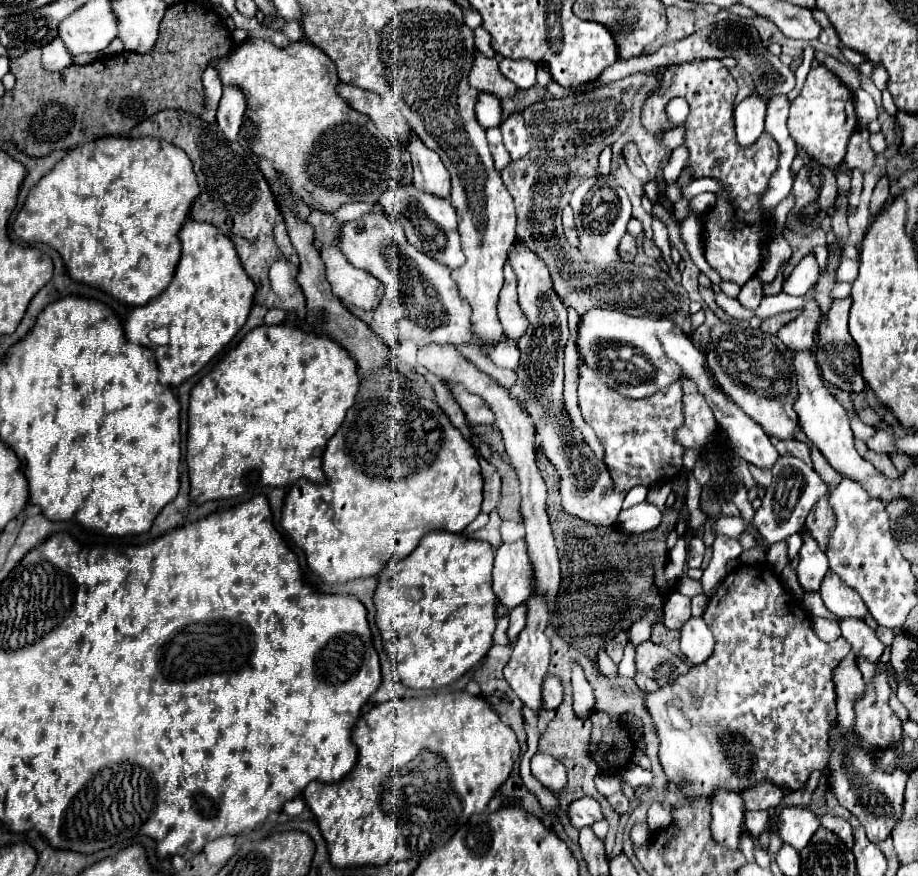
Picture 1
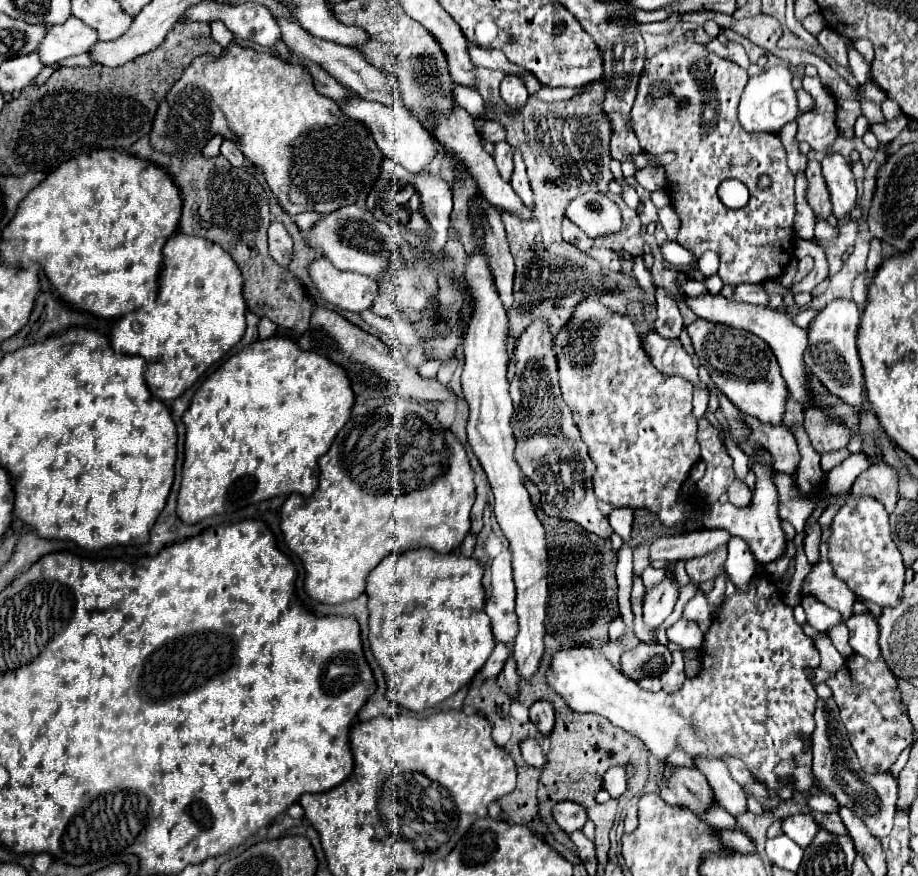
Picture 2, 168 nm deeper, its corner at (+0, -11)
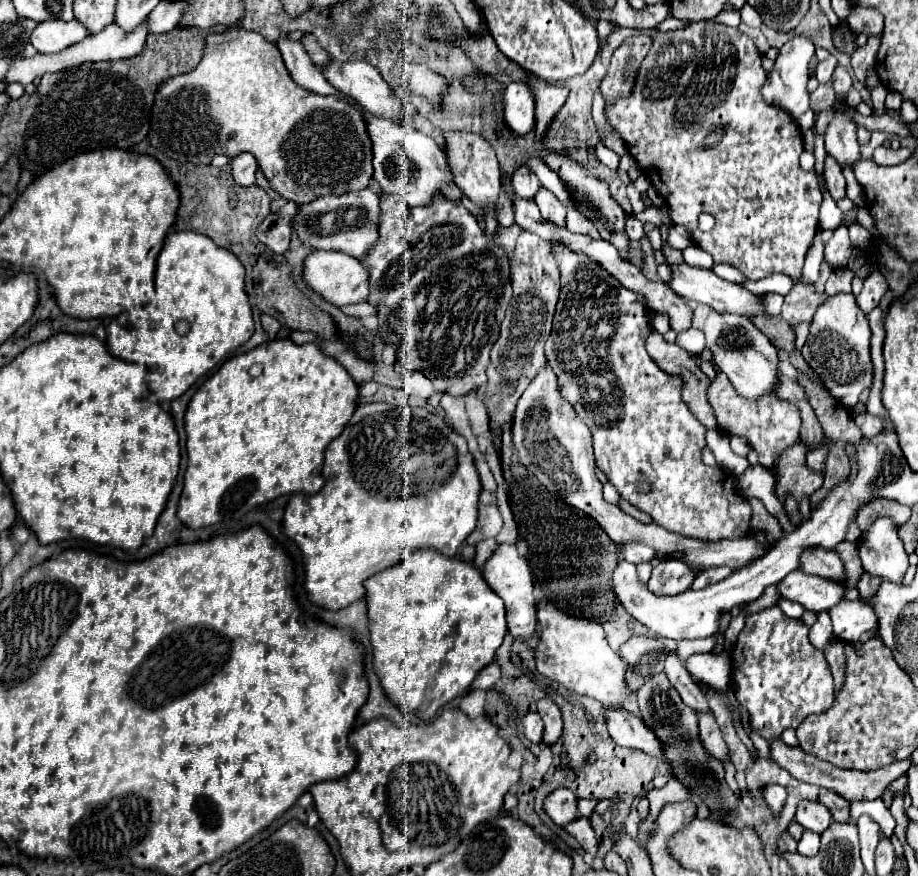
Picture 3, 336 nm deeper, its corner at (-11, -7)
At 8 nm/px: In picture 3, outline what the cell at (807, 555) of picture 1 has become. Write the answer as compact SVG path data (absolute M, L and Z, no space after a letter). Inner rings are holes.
M842 600L834 608L830 608L828 614L834 626L834 634L844 642L856 642L856 640L864 642L876 636L878 630L876 614L862 600L858 602Z

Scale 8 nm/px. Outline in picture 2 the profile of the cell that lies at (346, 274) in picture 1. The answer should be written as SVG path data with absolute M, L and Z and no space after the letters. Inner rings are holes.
M325 256L311 262L309 276L321 298L343 310L363 312L371 308L377 296L375 280L357 272L339 270Z

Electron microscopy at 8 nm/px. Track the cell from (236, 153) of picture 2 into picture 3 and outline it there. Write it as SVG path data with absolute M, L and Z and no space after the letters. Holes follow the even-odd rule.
M240 154L236 158L232 158L232 176L238 184L246 186L246 184L254 184L254 176L256 176L256 170L258 170L258 164L256 164L256 158L250 156L250 154Z

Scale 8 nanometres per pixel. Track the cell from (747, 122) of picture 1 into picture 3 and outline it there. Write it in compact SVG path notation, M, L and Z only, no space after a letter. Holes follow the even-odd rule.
M794 36L792 40L788 40L780 48L780 54L774 62L774 70L768 74L766 82L760 88L764 102L782 108L794 120L798 120L808 110L806 84L808 84L808 78L810 78L810 60L812 60L812 56L814 56L814 44L806 36Z

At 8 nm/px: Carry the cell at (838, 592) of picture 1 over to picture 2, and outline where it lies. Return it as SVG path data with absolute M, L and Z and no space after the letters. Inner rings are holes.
M827 541L821 543L820 553L819 564L811 568L801 584L801 596L815 596L825 606L841 612L841 616L847 620L851 616L855 594L847 588L847 584L843 584L843 580L835 576L829 562Z

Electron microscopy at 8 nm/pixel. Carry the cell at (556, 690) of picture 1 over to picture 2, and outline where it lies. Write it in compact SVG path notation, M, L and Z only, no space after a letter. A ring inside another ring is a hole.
M537 700L531 708L529 708L529 720L535 724L539 734L551 734L553 724L555 724L555 712L553 706L545 700Z

